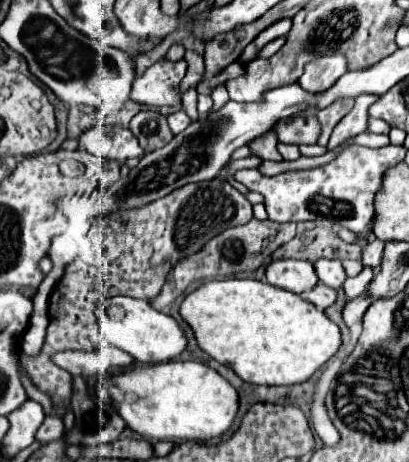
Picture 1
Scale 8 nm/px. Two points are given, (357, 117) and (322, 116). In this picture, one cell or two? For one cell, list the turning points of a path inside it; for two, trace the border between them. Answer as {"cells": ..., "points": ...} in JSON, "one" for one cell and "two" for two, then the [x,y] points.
{"cells":"two","points":[[327,148],[332,135],[332,128],[337,126],[337,123],[351,111],[354,105],[354,98]]}

